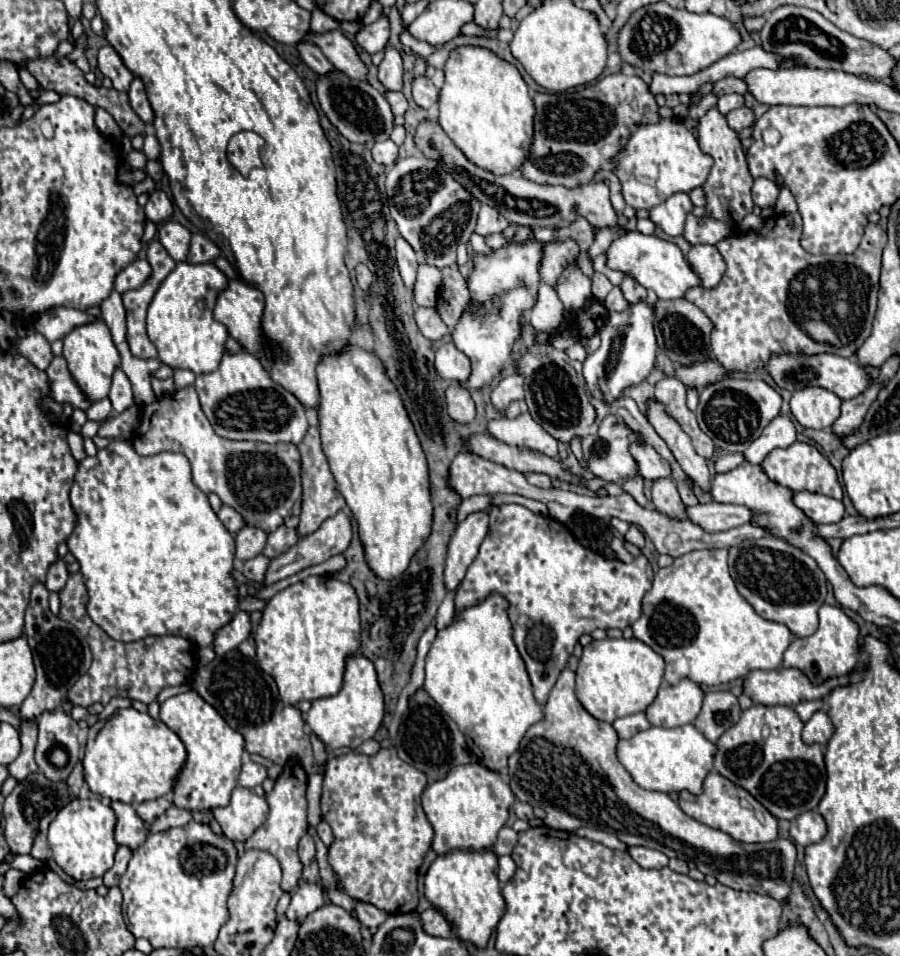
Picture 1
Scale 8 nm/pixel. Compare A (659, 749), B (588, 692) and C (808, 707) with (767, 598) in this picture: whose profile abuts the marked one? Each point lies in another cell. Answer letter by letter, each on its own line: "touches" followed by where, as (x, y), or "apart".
A: apart
B: apart
C: apart

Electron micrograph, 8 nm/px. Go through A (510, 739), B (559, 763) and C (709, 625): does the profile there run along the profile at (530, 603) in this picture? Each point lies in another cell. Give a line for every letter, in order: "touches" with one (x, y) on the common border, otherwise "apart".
A: touches (512, 639)
B: touches (554, 685)
C: touches (642, 599)

